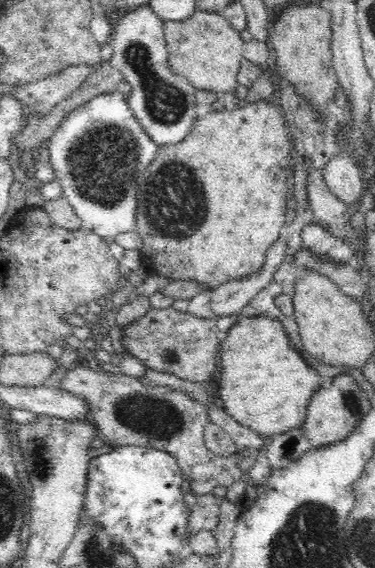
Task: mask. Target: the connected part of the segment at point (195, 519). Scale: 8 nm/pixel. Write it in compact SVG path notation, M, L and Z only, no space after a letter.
M206 494L196 497L197 502L190 507L187 523L188 533L196 534L200 531L216 529L221 515L221 503L223 497L214 494Z

